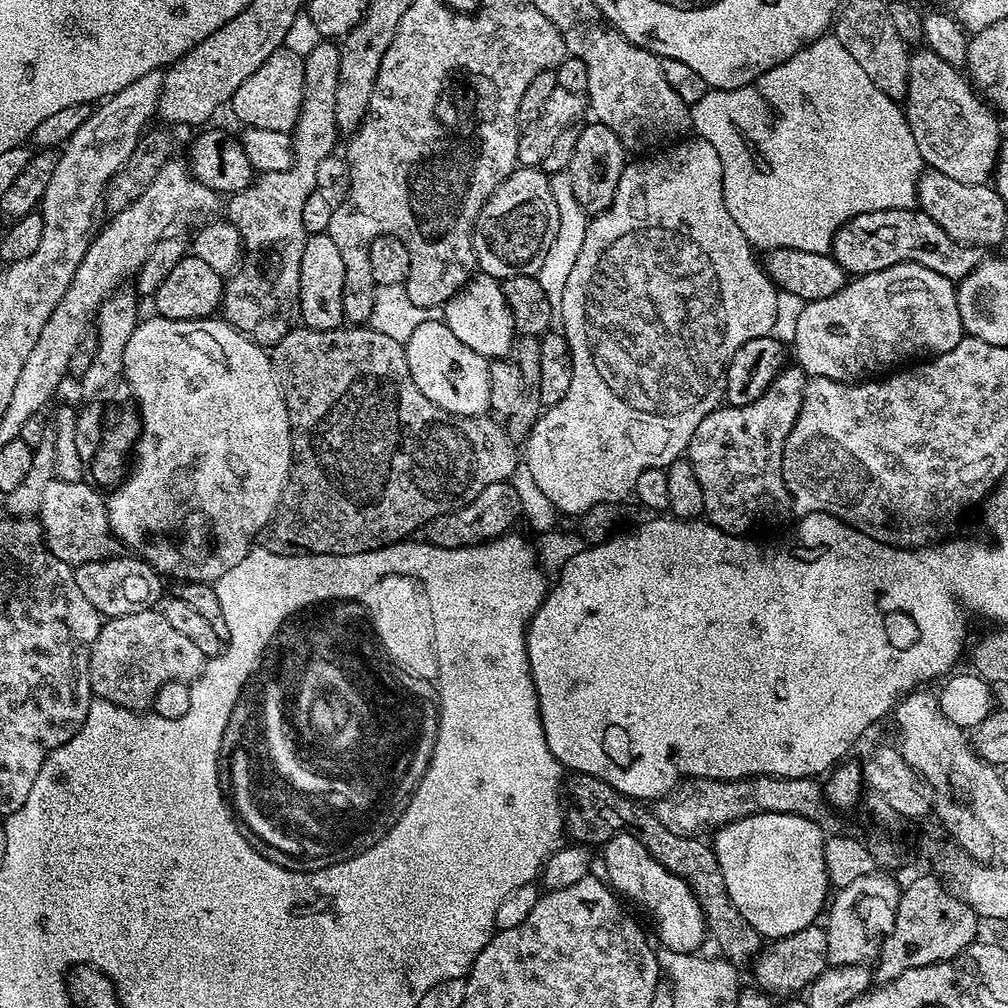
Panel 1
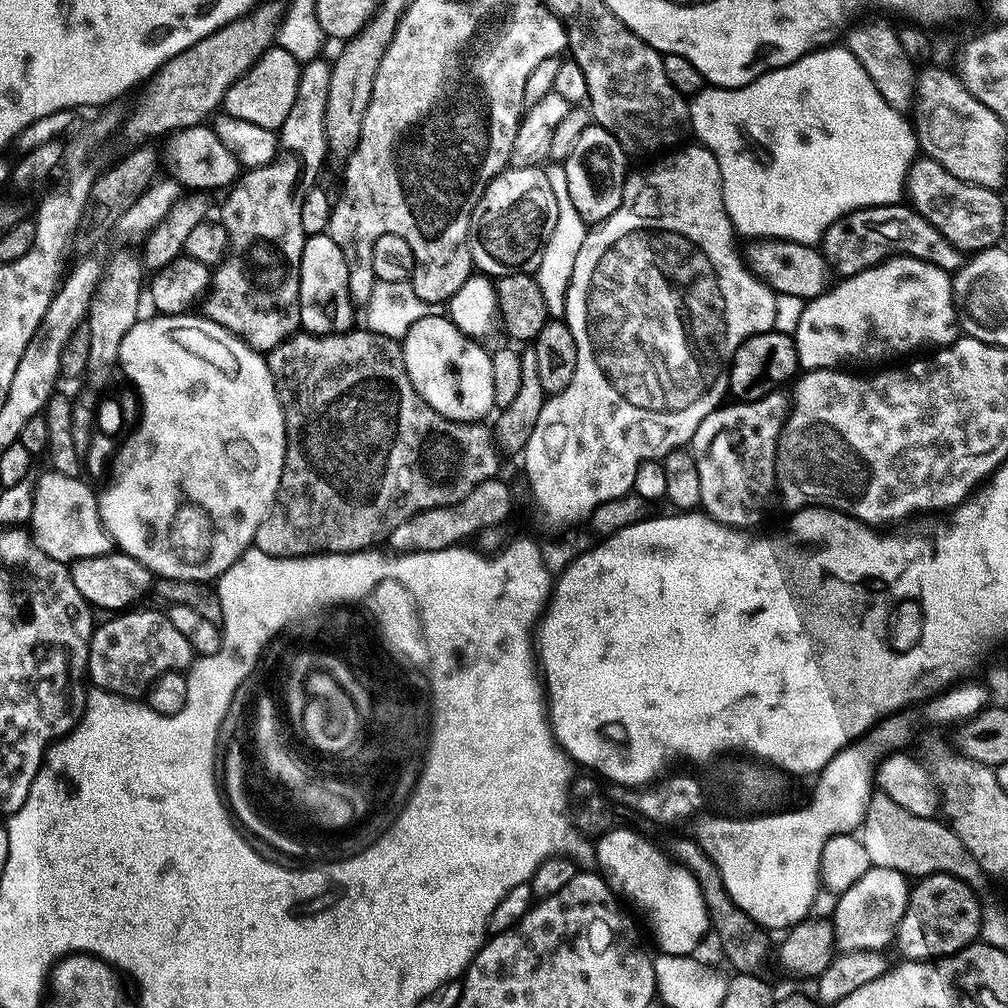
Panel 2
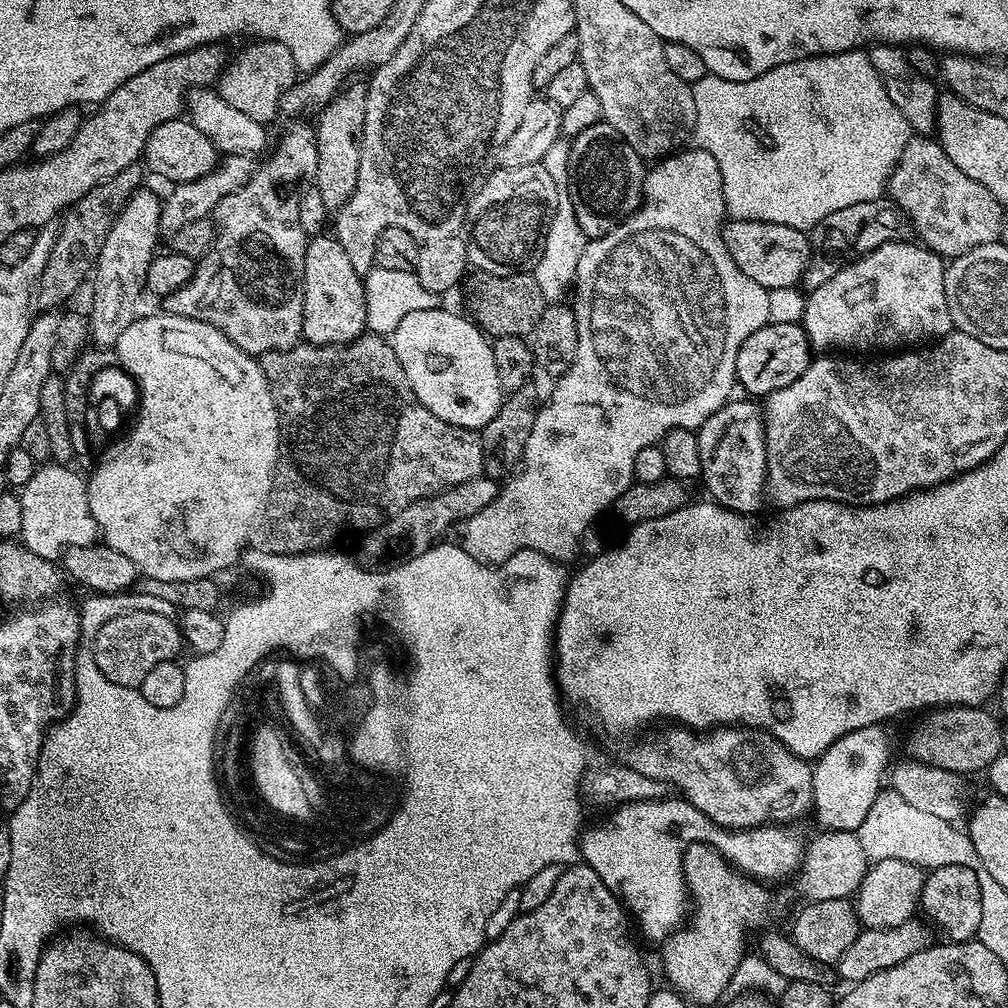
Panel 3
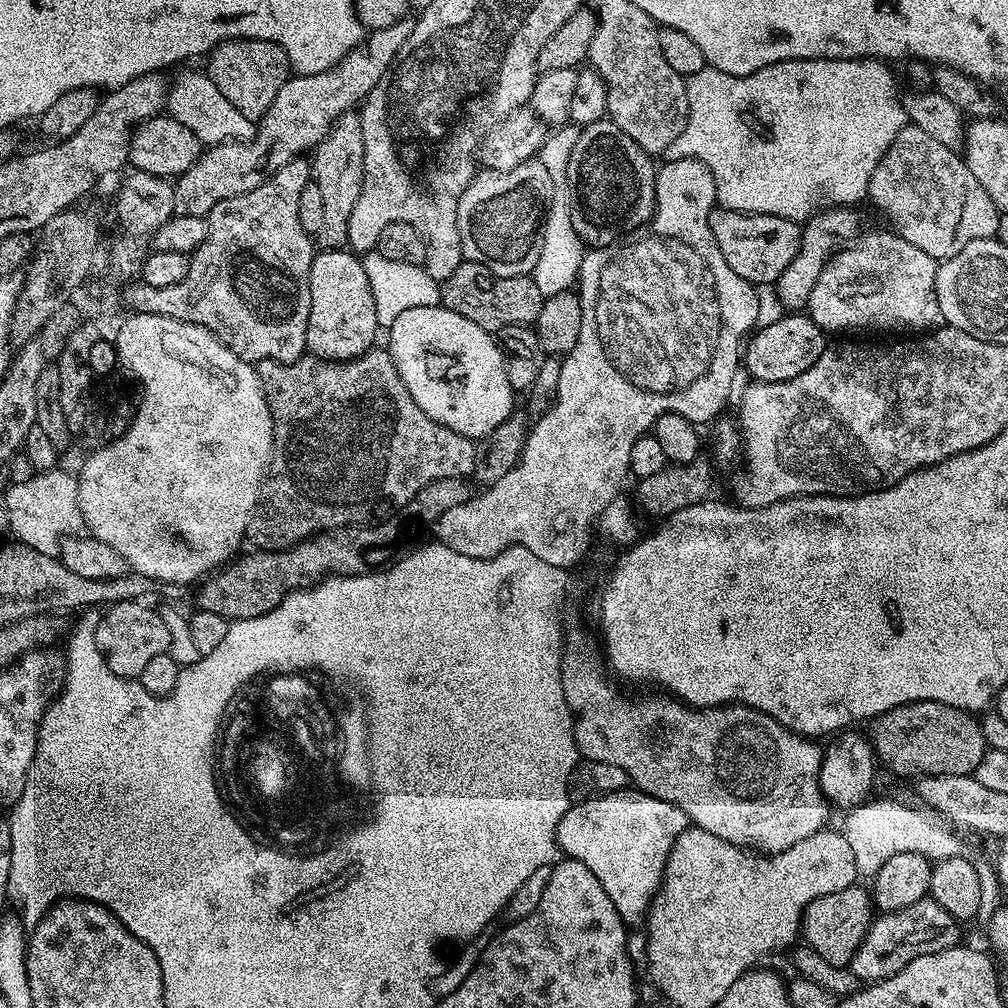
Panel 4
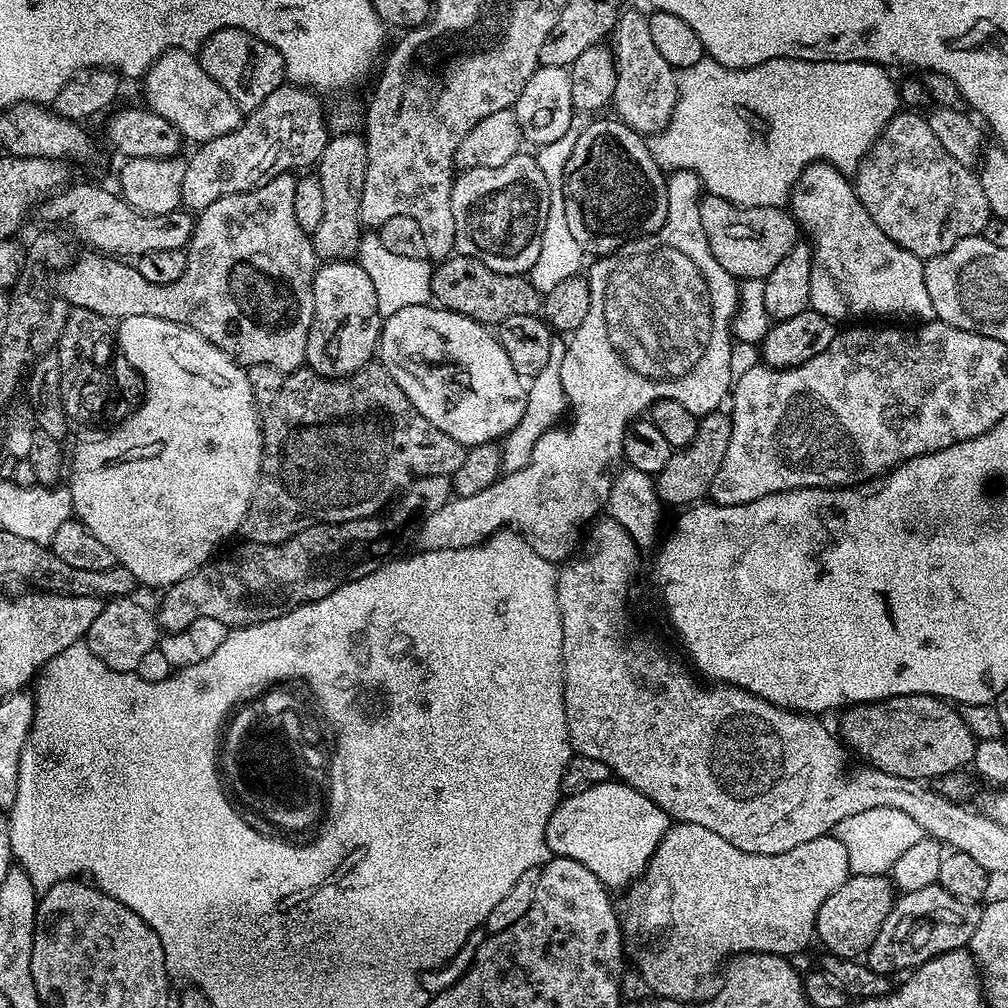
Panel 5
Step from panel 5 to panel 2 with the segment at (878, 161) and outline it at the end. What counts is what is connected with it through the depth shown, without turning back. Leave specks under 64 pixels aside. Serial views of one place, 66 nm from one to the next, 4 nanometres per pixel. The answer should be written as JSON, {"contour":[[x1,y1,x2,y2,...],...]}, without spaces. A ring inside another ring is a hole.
{"contour":[[917,158,912,161,908,170,906,196,916,212,922,218,929,220,946,238,946,241,964,254,975,254,984,248,995,248,1001,243,1000,235,1004,232,1004,204,1000,201,1001,193,999,191,992,191,982,185,962,181,961,178,950,174,936,160]]}

